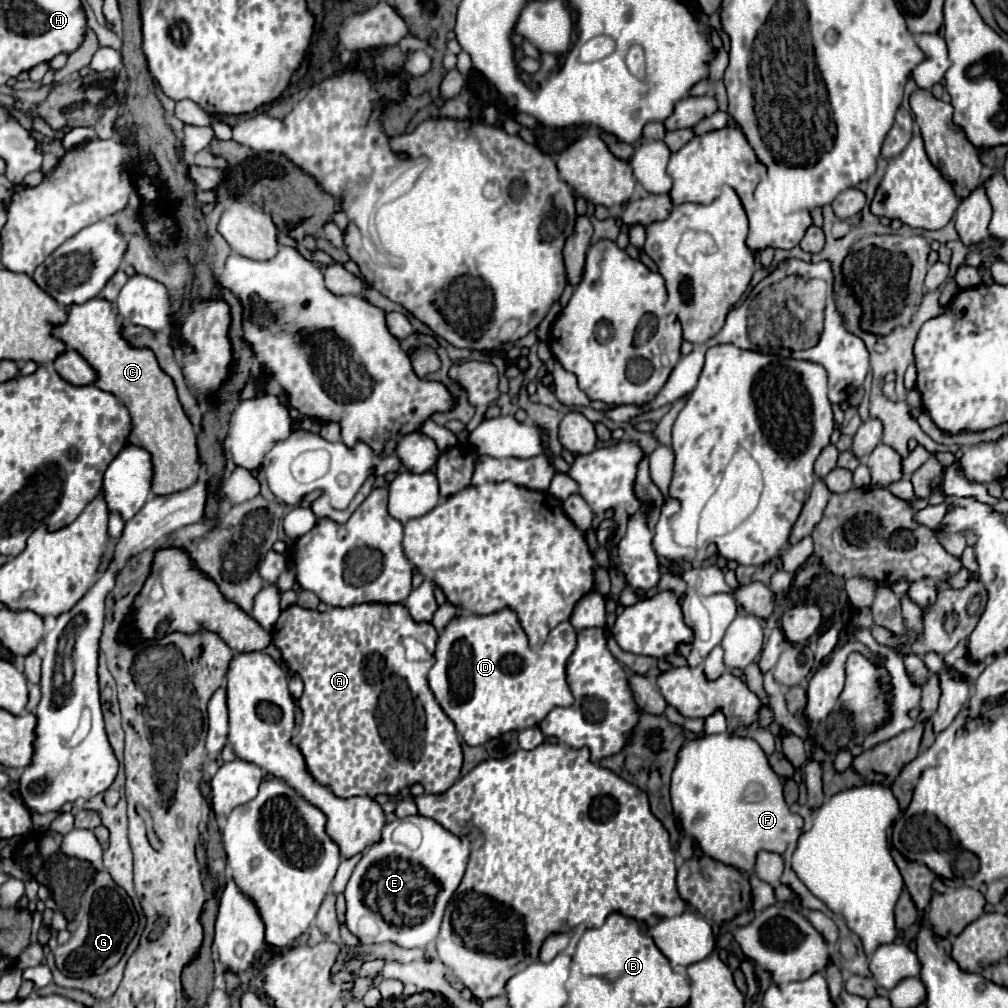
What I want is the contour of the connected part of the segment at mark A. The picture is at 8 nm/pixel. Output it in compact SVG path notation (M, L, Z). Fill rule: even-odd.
M295 604L281 612L273 628L273 644L281 650L289 670L299 674L305 682L305 692L299 698L301 726L293 740L301 748L315 780L327 784L337 796L395 794L415 782L423 784L427 794L443 794L461 774L463 752L459 736L451 720L447 720L445 712L439 708L435 696L431 696L431 688L427 688L427 672L431 664L409 662L401 644L403 636L421 640L429 652L435 650L439 638L433 624L417 624L411 620L403 604L387 608L381 604L361 604L353 608L331 608L325 612L307 610ZM403 688L407 688L407 694L401 698ZM385 690L389 696L393 692L393 696L389 698Z

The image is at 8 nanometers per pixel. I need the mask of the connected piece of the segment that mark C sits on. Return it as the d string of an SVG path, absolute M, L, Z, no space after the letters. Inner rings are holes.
M91 298L83 304L71 304L67 306L67 320L57 328L57 336L65 342L67 348L75 348L97 372L95 386L103 388L105 392L111 392L119 396L131 416L133 430L127 436L127 442L139 448L145 448L151 454L153 460L153 492L155 494L171 494L179 492L183 488L189 488L197 482L201 464L197 454L197 434L189 422L189 418L183 412L183 406L177 398L177 390L173 380L163 372L159 366L155 354L151 348L133 348L123 336L121 336L121 324L117 322L117 312L113 310L113 304L103 298Z

